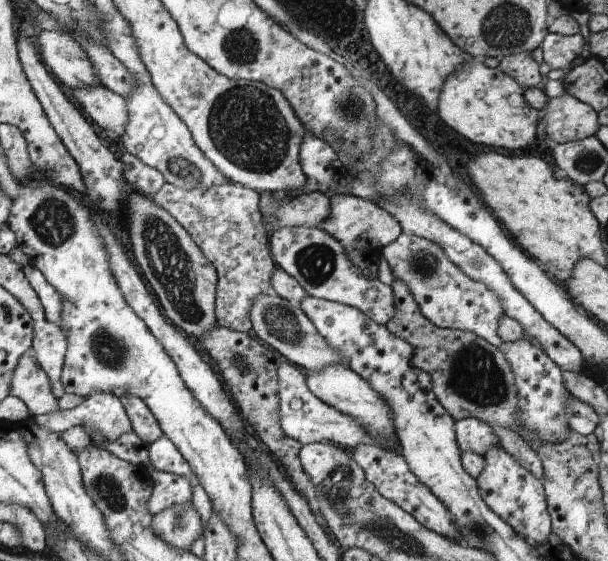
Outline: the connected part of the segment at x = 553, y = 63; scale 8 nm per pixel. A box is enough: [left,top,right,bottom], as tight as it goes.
[541,32,584,69]

